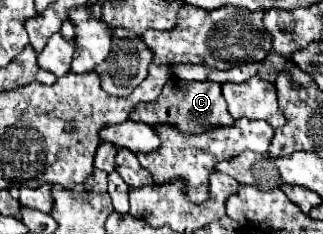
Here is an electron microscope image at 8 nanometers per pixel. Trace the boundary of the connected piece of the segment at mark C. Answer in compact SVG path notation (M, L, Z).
M170 77L162 95L154 103L140 103L132 113L130 119L144 121L150 127L158 125L174 125L184 135L202 135L212 127L228 127L234 125L232 115L226 111L226 101L222 95L222 87L214 81L182 81L178 77Z

